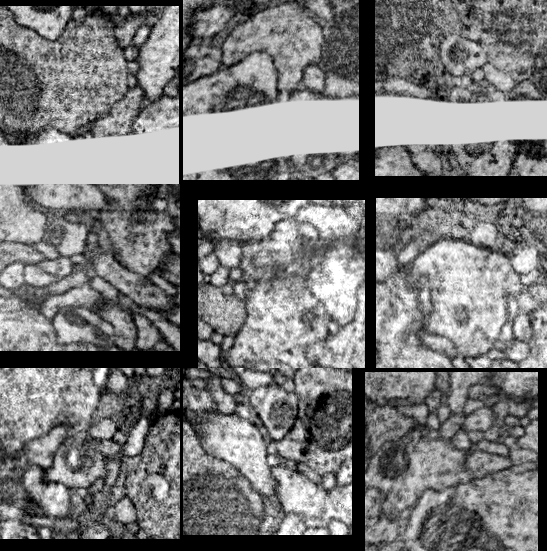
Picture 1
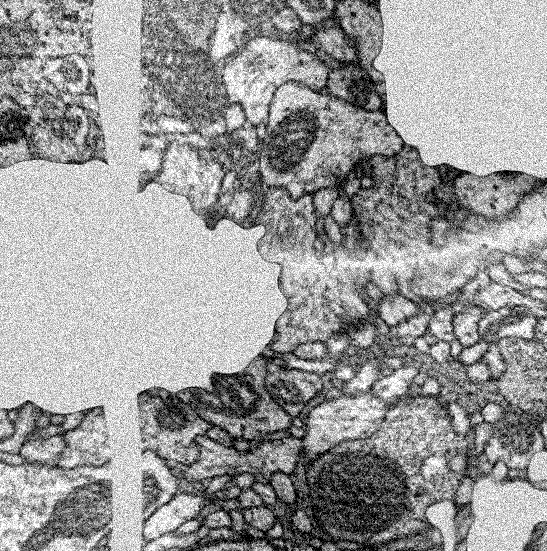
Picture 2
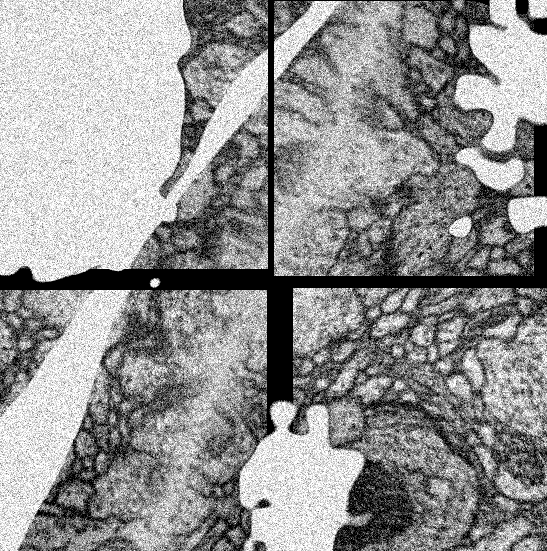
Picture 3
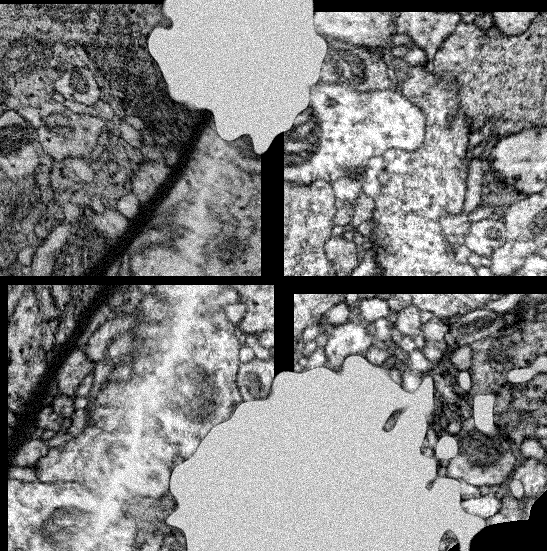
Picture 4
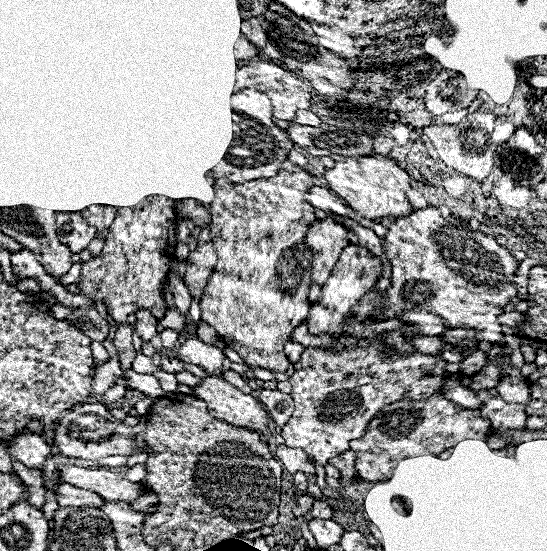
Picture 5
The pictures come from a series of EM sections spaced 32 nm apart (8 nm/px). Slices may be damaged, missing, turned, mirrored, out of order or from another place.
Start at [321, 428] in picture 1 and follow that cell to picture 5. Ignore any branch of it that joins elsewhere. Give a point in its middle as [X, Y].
[333, 395]

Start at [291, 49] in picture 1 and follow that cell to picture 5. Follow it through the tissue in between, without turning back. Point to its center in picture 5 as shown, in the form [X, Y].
[286, 91]

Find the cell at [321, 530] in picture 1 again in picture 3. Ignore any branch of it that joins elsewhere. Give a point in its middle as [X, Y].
[234, 534]

